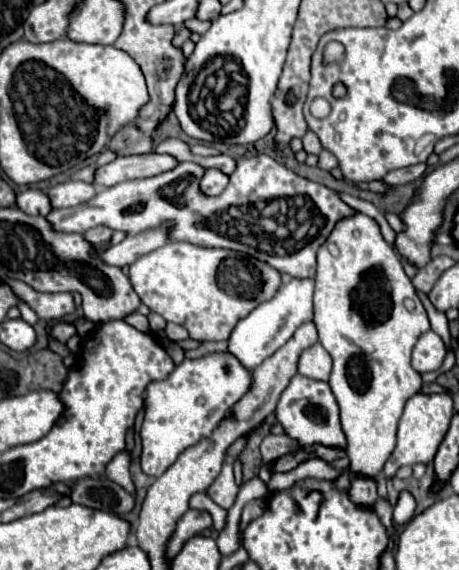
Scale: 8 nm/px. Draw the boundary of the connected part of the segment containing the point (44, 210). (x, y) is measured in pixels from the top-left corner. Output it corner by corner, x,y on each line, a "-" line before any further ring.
25,190
21,194
17,194
17,206
31,216
47,216
51,212
51,204
49,204
49,196
41,190

